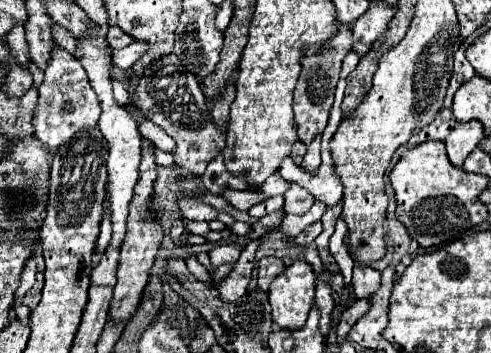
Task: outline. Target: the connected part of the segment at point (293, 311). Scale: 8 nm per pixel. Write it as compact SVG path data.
M294 261L270 283L272 319L280 329L298 329L306 323L314 299L314 283L314 269L306 261Z

